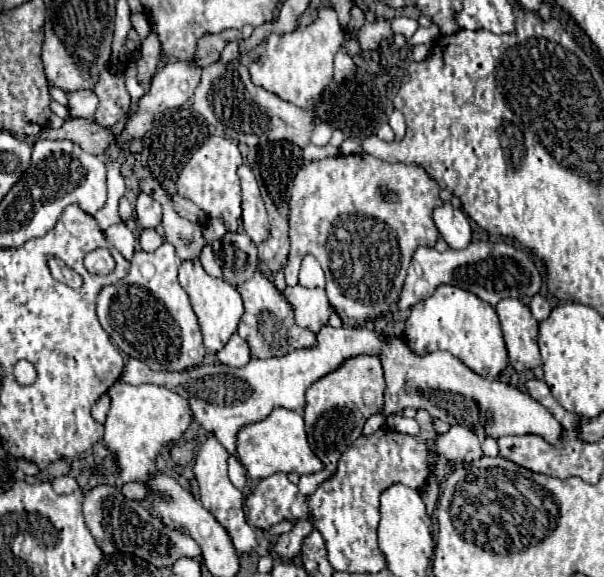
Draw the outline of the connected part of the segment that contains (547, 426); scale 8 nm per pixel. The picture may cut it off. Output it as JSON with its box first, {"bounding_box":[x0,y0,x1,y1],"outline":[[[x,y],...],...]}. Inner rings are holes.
{"bounding_box":[122,326,560,490],"outline":[[[322,326],[316,344],[310,348],[294,350],[286,356],[272,356],[266,360],[250,360],[242,368],[230,368],[220,362],[208,364],[208,366],[196,366],[186,372],[152,372],[142,364],[140,360],[130,358],[122,372],[122,382],[128,384],[160,384],[166,388],[172,388],[180,396],[186,396],[190,400],[192,412],[206,428],[212,432],[220,444],[230,452],[228,458],[228,474],[230,482],[244,490],[246,486],[246,470],[238,462],[236,454],[236,432],[240,426],[254,424],[264,420],[272,408],[284,406],[288,410],[298,410],[304,406],[304,392],[308,386],[312,386],[316,380],[324,378],[326,374],[334,372],[346,358],[354,358],[360,354],[378,356],[384,370],[386,380],[386,392],[384,392],[384,414],[402,412],[406,406],[412,408],[424,408],[430,412],[432,418],[438,418],[442,422],[462,424],[466,428],[476,428],[482,424],[486,436],[500,438],[500,436],[520,436],[520,434],[538,434],[552,444],[560,438],[560,424],[542,408],[536,400],[526,396],[522,390],[486,380],[472,370],[468,370],[458,358],[454,358],[450,352],[430,352],[424,356],[414,354],[404,340],[398,336],[390,336],[378,330],[368,328],[332,328]]]}

